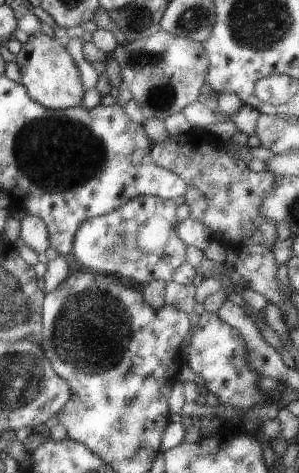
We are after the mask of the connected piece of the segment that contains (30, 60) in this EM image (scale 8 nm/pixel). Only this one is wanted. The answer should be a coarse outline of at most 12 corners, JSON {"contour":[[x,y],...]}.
{"contour":[[31,35],[17,53],[19,83],[51,111],[83,106],[73,57]]}

